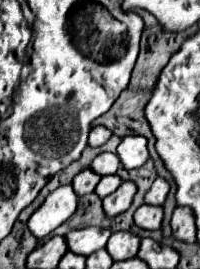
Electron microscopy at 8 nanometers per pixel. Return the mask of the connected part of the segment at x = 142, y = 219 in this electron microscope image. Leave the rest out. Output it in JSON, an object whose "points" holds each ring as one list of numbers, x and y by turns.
{"points":[[143,204,135,212,135,224,147,230,159,230,163,222,163,208,153,206,153,204]]}

